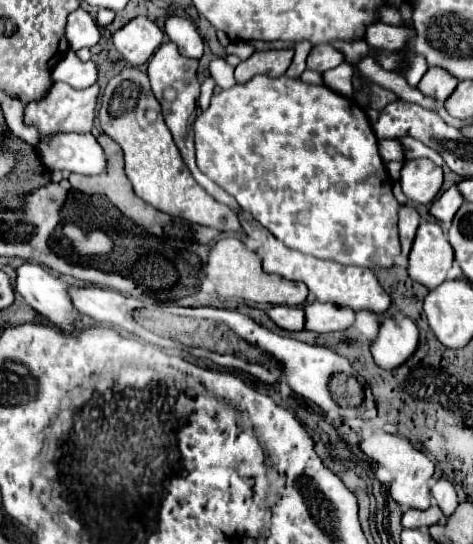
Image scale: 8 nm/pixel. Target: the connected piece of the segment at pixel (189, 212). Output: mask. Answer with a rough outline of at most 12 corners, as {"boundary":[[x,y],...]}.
{"boundary":[[144,71],[108,81],[100,127],[134,193],[162,213],[240,231],[190,175]]}

